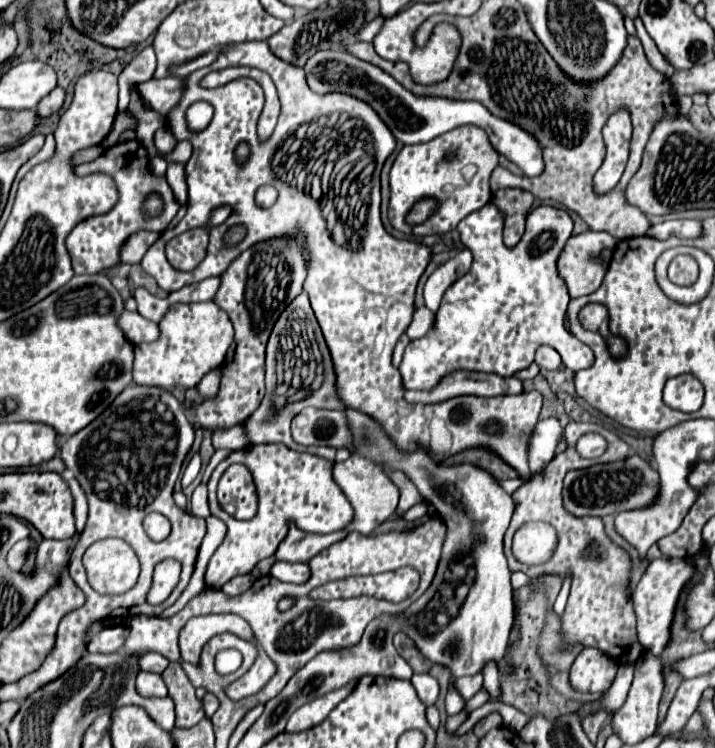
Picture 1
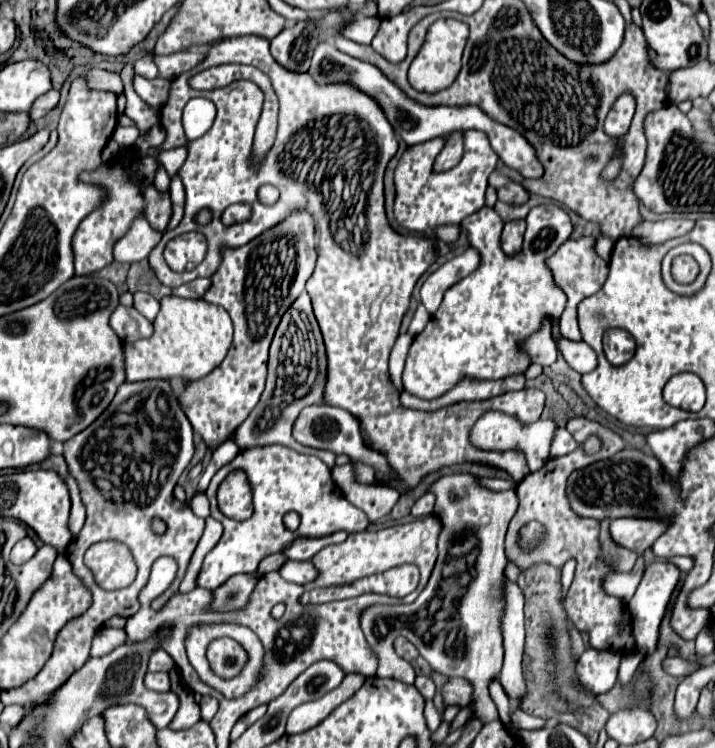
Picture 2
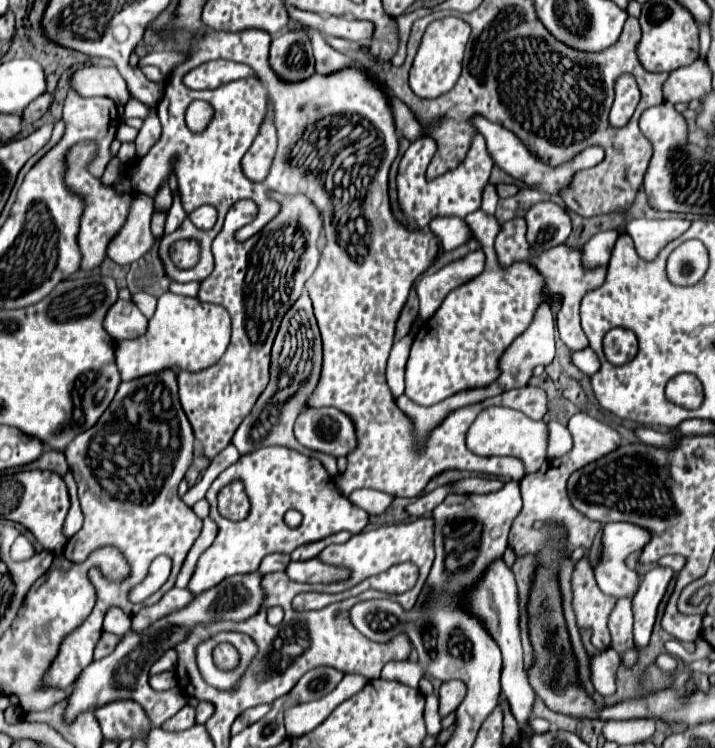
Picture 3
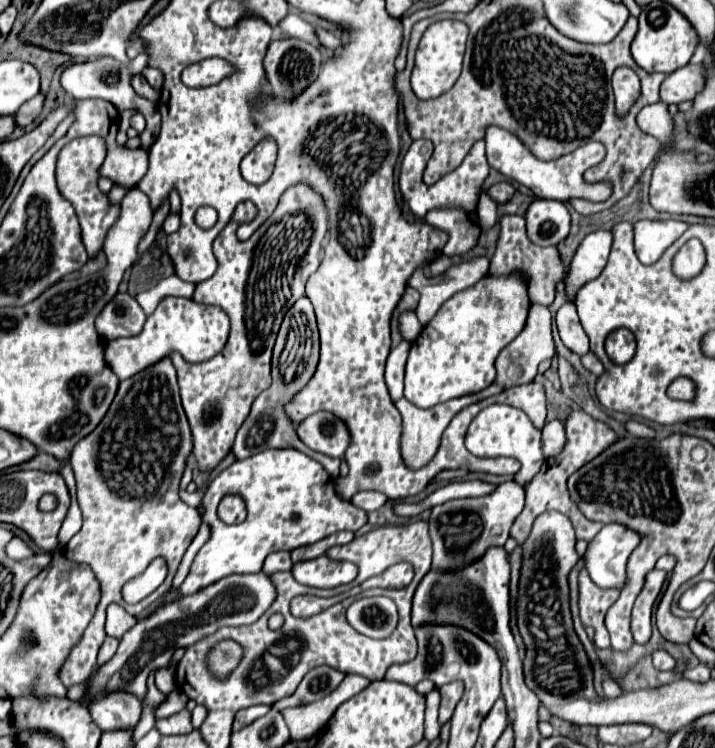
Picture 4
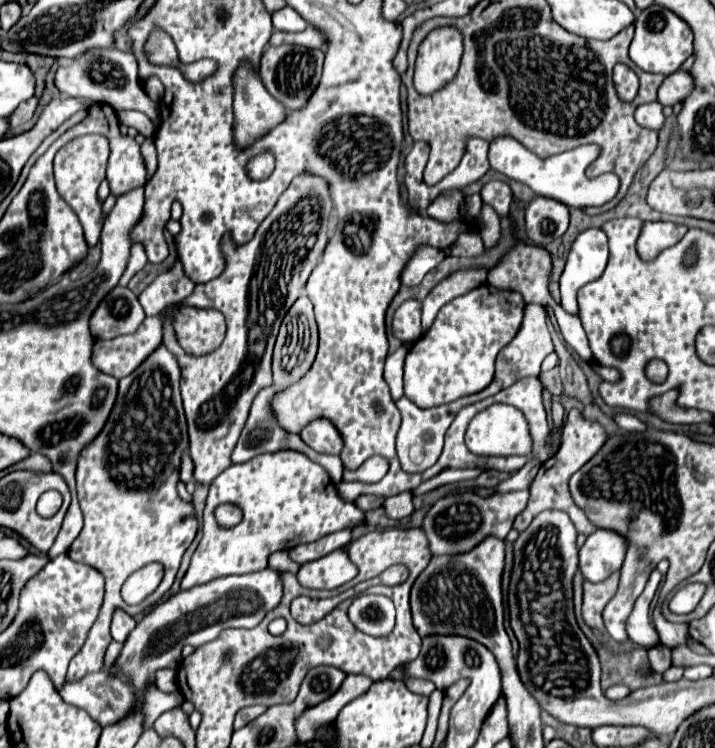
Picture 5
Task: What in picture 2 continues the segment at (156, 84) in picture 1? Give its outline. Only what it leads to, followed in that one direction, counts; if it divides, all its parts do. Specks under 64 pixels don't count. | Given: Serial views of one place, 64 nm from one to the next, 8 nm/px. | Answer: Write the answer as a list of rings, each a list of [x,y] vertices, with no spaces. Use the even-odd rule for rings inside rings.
[[[136,74],[132,84],[134,84],[136,94],[148,106],[152,106],[154,110],[160,110],[164,106],[164,100],[168,98],[168,84],[170,84],[170,80],[164,80],[160,76],[156,80],[148,80],[148,78],[142,78],[142,76]]]

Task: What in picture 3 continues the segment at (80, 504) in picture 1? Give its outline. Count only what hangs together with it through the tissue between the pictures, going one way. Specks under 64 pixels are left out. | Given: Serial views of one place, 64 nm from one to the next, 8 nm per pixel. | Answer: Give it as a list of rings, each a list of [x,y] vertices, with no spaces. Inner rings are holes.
[[[68,472],[68,474],[64,476],[64,480],[66,480],[68,492],[70,492],[70,509],[66,516],[66,524],[64,524],[64,536],[70,538],[70,536],[74,536],[74,534],[82,528],[82,510],[80,510],[77,484],[74,482],[72,474]]]

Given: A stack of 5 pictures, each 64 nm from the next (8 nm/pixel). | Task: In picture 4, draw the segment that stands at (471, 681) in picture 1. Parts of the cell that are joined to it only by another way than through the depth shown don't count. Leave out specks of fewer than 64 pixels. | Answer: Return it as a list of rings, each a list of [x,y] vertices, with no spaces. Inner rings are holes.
[[[452,682],[452,684],[446,684],[444,688],[440,688],[440,694],[442,694],[442,702],[440,702],[440,726],[450,720],[452,708],[456,708],[462,692],[464,692],[464,682]]]

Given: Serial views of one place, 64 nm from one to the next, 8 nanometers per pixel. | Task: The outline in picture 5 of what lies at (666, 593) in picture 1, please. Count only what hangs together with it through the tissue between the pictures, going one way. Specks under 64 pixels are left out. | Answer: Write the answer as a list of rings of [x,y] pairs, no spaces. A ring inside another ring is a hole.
[[[654,570],[650,574],[650,580],[644,588],[644,592],[640,594],[640,598],[636,600],[634,604],[634,610],[626,622],[626,632],[628,632],[628,638],[638,644],[638,646],[644,646],[644,648],[652,648],[652,646],[658,646],[660,644],[660,638],[658,638],[658,632],[654,628],[654,624],[650,622],[650,604],[652,604],[652,598],[658,590],[662,582],[662,574],[658,570]]]

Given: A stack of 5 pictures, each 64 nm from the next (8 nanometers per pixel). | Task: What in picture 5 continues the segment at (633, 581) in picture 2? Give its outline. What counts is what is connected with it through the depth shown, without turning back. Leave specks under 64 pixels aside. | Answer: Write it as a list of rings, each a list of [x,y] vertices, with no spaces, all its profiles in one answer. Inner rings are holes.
[[[596,530],[588,534],[586,542],[578,550],[578,568],[588,582],[600,582],[614,570],[620,570],[624,562],[622,536],[608,530]]]

